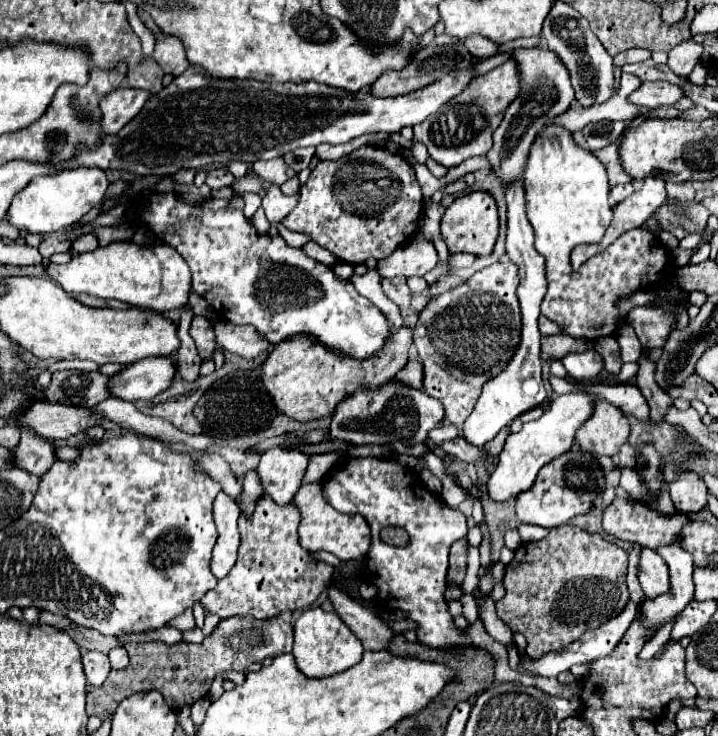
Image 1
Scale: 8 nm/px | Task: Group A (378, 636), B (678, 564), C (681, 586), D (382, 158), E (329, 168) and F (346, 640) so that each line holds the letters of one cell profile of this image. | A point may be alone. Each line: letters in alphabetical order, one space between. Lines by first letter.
A
B C
D E
F

